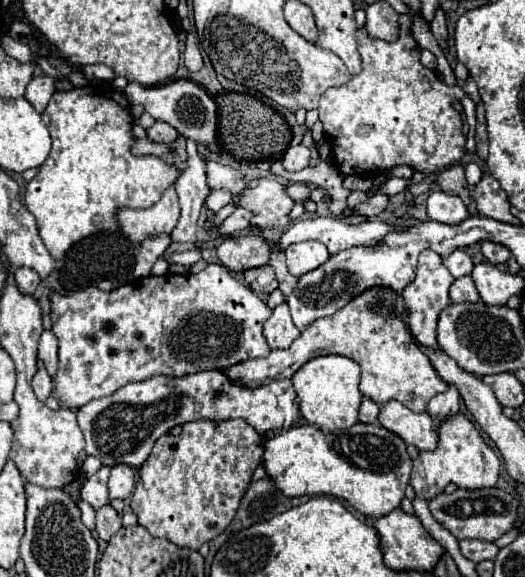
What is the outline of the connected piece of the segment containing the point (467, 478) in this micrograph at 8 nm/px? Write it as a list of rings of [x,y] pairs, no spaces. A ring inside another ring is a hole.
[[[449,415],[445,421],[439,423],[437,435],[437,447],[433,451],[421,451],[419,457],[413,459],[411,485],[415,489],[415,495],[429,501],[433,495],[439,495],[449,483],[455,483],[463,489],[495,487],[499,477],[499,457],[483,441],[479,429],[465,415]]]

